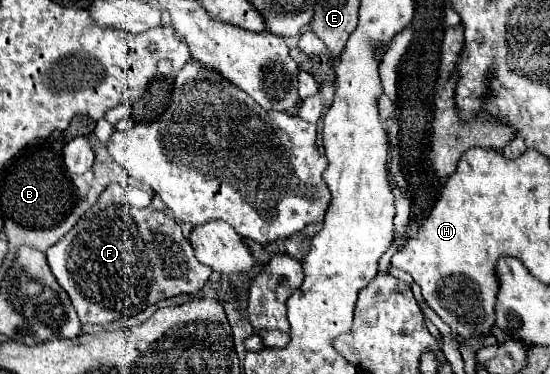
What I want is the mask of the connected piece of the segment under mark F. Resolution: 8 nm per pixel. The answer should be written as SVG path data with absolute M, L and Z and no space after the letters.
M120 185L106 187L98 201L80 217L76 227L72 227L72 231L60 239L60 243L54 243L46 251L46 257L52 275L70 295L70 301L84 325L106 325L116 319L132 317L162 299L174 295L196 295L212 273L208 265L202 265L194 257L194 249L184 239L174 217L166 215L164 211L156 211L152 205L144 209L130 207Z

